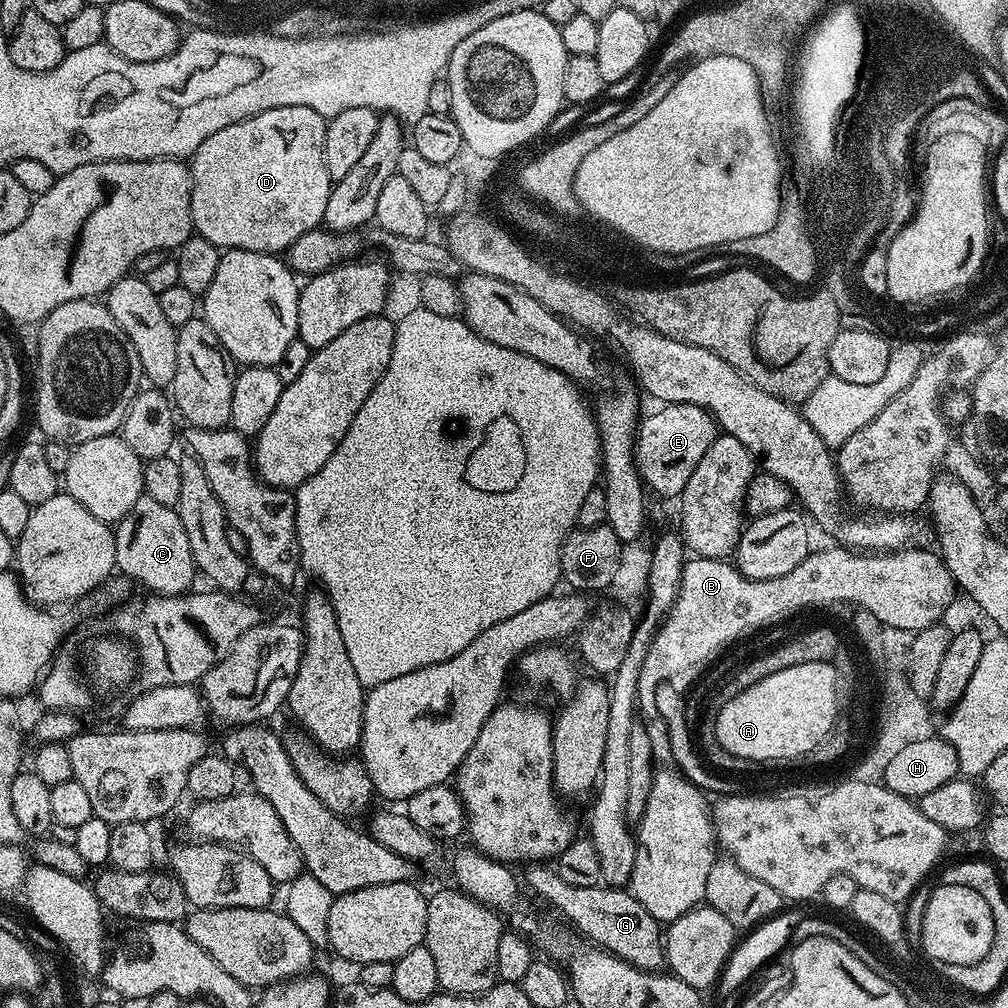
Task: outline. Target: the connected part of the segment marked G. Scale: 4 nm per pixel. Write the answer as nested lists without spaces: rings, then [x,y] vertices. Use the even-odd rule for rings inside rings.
[[[544,862],[529,863],[527,868],[529,886],[542,899],[553,904],[565,916],[563,919],[585,940],[595,944],[597,948],[613,952],[618,958],[622,958],[627,964],[634,965],[635,968],[642,969],[643,972],[654,972],[665,967],[661,921],[656,920],[654,914],[650,914],[650,910],[646,910],[646,906],[642,906],[642,902],[638,902],[638,898],[632,896],[631,891],[607,886],[570,886],[570,882],[563,880],[562,874],[558,874],[555,867]]]

